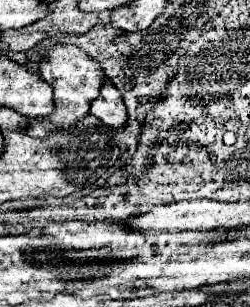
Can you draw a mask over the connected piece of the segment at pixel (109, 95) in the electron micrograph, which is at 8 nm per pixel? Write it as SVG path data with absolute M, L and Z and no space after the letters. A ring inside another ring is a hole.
M105 78L99 98L95 98L91 102L91 110L89 114L97 116L101 122L105 122L113 132L119 130L125 122L127 122L127 112L125 112L125 104L123 98L119 94L119 90Z

